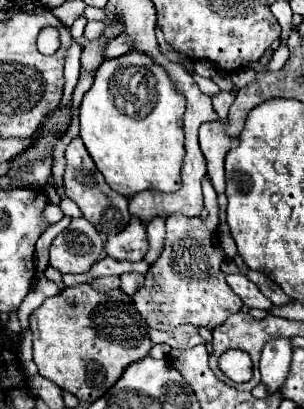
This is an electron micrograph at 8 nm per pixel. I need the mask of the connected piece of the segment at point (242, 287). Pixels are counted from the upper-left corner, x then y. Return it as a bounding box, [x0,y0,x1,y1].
[226,273,274,311]

